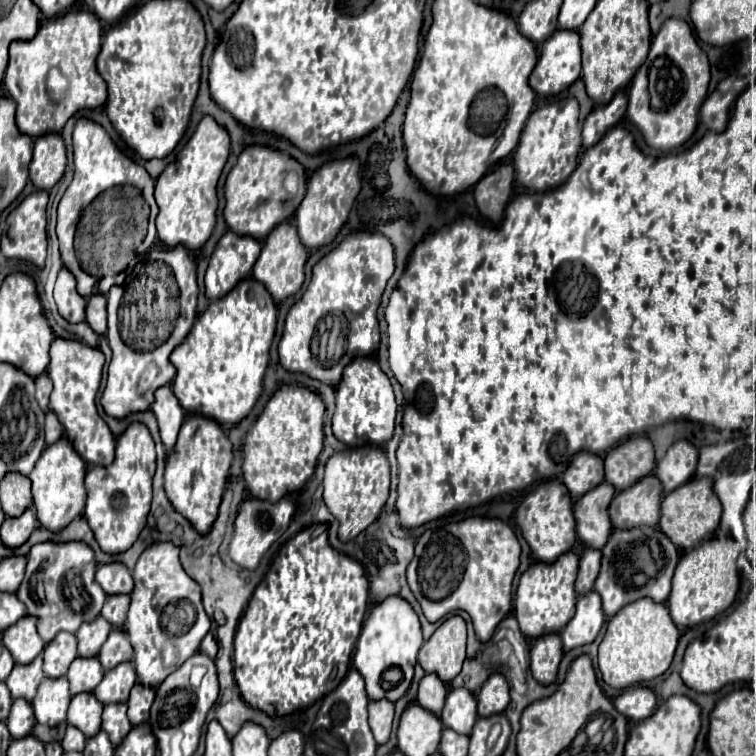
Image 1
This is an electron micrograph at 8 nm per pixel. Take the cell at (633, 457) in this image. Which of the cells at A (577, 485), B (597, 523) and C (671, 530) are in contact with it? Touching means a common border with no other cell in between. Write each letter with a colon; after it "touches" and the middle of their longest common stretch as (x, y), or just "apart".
A: touches (603, 468)
B: touches (611, 484)
C: apart

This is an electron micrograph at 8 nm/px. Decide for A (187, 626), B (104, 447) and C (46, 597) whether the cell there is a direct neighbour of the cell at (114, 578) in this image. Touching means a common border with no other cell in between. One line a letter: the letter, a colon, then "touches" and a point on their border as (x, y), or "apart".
A: touches (133, 583)
B: apart
C: touches (97, 583)

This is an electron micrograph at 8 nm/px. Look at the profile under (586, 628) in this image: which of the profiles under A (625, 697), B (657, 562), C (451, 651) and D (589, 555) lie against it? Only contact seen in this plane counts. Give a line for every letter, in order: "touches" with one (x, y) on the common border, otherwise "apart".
A: apart
B: touches (601, 602)
C: apart
D: touches (585, 593)

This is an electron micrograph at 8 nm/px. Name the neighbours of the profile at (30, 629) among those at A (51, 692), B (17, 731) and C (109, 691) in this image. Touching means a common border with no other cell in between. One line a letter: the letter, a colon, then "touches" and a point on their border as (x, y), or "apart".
A: apart
B: apart
C: apart

